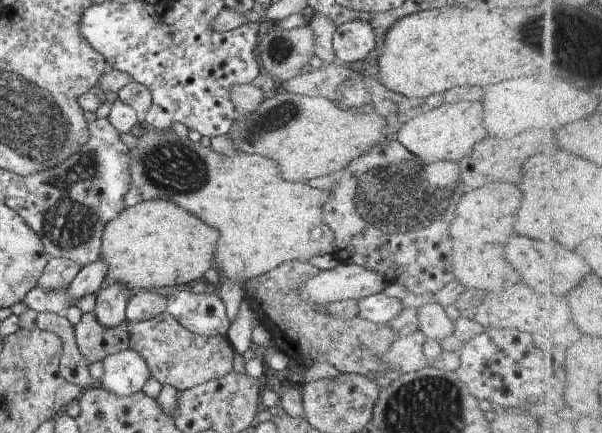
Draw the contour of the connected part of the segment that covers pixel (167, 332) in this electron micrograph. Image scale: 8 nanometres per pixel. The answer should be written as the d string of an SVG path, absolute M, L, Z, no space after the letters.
M167 311L130 327L130 348L145 359L150 376L163 386L171 385L182 391L199 383L218 379L233 371L234 348L223 335L200 335L187 330Z

